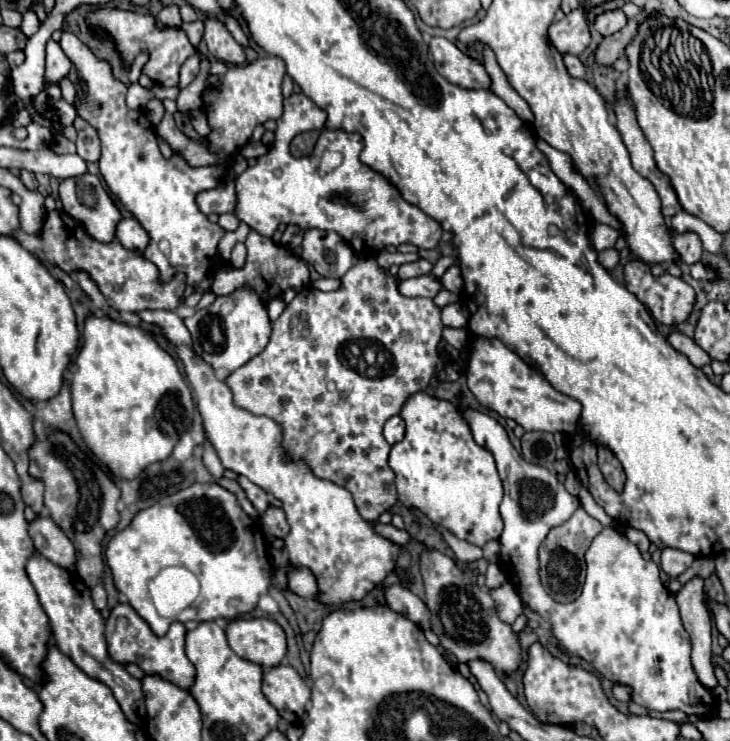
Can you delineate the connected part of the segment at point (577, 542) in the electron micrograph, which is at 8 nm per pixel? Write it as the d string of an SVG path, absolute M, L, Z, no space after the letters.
M580 506L568 522L564 522L548 532L546 540L540 546L538 558L540 558L540 580L550 598L554 598L556 602L574 602L580 596L584 576L586 576L584 552L588 550L592 538L598 532L602 532L602 528L604 526L596 518L588 516L584 512L584 508Z

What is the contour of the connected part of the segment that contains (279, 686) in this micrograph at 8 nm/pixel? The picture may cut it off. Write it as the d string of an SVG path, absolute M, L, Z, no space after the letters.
M278 664L264 670L262 692L288 724L296 724L304 718L310 702L310 688L292 666Z

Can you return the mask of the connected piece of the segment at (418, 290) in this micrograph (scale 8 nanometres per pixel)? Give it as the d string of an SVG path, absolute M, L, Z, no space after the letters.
M430 274L406 278L406 280L396 278L396 282L398 282L400 294L404 294L404 296L430 296L430 298L434 298L438 294L438 290L442 288L442 284L436 278L432 278Z

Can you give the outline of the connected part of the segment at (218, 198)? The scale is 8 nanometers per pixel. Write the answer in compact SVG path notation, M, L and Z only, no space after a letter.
M222 182L214 190L200 192L196 198L200 210L204 214L224 214L224 212L234 212L236 210L236 190L234 182Z

